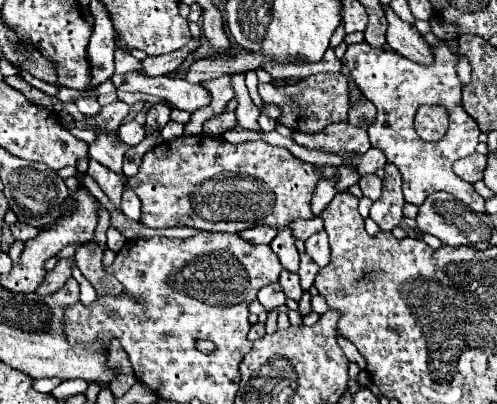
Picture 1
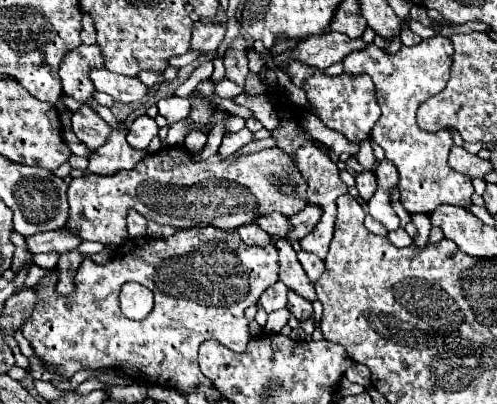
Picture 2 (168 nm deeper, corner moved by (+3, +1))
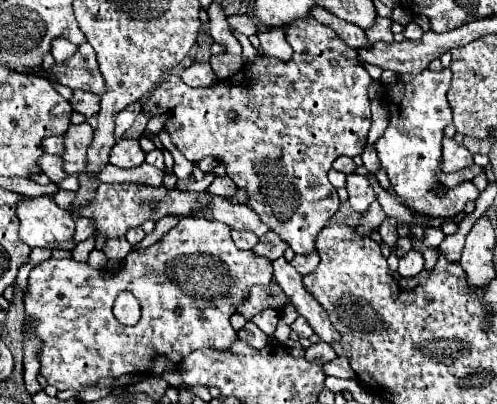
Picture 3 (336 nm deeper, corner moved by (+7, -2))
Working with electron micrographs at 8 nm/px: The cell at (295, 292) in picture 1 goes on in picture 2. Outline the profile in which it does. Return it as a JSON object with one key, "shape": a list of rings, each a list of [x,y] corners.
{"shape":[[[289,293],[289,309],[301,323],[313,315],[313,305],[309,305],[303,297],[297,297],[297,293]]]}

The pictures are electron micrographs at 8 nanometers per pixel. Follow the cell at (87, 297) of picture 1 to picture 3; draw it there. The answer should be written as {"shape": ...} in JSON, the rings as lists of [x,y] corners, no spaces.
{"shape":[[[77,218],[75,222],[77,222],[77,228],[75,228],[75,240],[77,240],[77,242],[87,240],[89,236],[93,236],[95,226],[93,226],[93,222],[91,222],[89,218]]]}

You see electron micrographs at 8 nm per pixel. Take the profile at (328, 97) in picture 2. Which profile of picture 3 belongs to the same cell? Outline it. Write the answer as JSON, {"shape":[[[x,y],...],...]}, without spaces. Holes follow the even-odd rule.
{"shape":[[[313,18],[309,20],[295,20],[293,24],[285,26],[285,34],[287,34],[287,42],[293,46],[293,56],[291,60],[283,62],[283,60],[277,60],[277,58],[267,58],[267,56],[257,56],[255,62],[243,66],[235,76],[227,78],[225,82],[217,82],[213,84],[211,88],[191,88],[187,86],[179,76],[167,76],[149,96],[149,100],[143,104],[143,110],[151,112],[151,116],[155,114],[161,114],[165,110],[171,110],[173,116],[163,124],[165,130],[169,130],[171,134],[171,140],[175,144],[175,148],[191,162],[199,162],[201,158],[205,156],[215,156],[219,160],[223,160],[227,164],[227,176],[239,186],[239,188],[247,188],[249,192],[249,202],[247,206],[251,206],[259,218],[269,224],[269,220],[273,220],[273,230],[293,248],[295,254],[313,254],[315,252],[315,240],[317,240],[317,234],[325,228],[325,224],[329,222],[329,218],[337,212],[339,208],[339,196],[337,196],[337,190],[331,186],[331,182],[327,180],[327,172],[331,170],[331,164],[333,160],[339,156],[339,154],[349,154],[349,156],[357,156],[361,154],[361,150],[365,148],[367,144],[367,132],[371,128],[371,98],[369,98],[369,84],[373,82],[373,78],[367,74],[367,70],[361,66],[359,58],[357,58],[357,52],[353,48],[349,48],[345,42],[341,42],[337,38],[337,34],[323,26],[323,24],[317,24]],[[229,110],[235,110],[235,118],[229,118],[227,112]]]}

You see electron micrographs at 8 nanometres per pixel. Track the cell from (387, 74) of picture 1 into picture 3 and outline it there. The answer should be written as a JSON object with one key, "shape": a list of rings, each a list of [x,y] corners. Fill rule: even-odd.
{"shape":[[[425,68],[425,72],[421,72],[421,74],[405,74],[405,76],[399,74],[397,82],[391,88],[387,88],[385,96],[383,96],[383,102],[387,104],[387,110],[389,110],[389,126],[379,136],[379,140],[373,144],[373,148],[377,150],[381,166],[385,168],[395,194],[415,214],[453,216],[453,214],[461,212],[469,200],[477,200],[477,196],[479,196],[479,190],[475,188],[473,182],[461,182],[455,188],[449,188],[449,186],[445,186],[439,180],[439,174],[441,174],[443,128],[447,124],[451,124],[451,108],[449,108],[447,98],[445,98],[449,84],[451,84],[451,70],[449,68],[443,68],[441,72],[433,72],[433,70]],[[437,188],[443,188],[443,194],[437,194],[435,192]]]}

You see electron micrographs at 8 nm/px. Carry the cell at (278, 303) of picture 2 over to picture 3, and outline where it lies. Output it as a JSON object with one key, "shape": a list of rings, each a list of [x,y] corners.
{"shape":[[[265,308],[265,312],[259,312],[257,316],[253,316],[253,322],[267,334],[271,336],[275,332],[275,326],[279,322],[279,312],[273,312],[273,308]]]}

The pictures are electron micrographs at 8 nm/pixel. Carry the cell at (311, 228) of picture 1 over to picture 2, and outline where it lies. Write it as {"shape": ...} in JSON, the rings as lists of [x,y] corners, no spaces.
{"shape":[[[267,213],[267,215],[259,215],[255,219],[255,223],[267,231],[269,235],[285,235],[289,231],[289,225],[287,225],[287,217],[281,215],[281,213]]]}

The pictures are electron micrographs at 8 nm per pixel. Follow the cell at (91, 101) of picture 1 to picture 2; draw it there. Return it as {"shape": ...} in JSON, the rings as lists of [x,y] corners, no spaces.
{"shape":[[[79,45],[77,49],[69,51],[59,67],[59,77],[63,83],[65,95],[73,97],[79,103],[85,103],[87,99],[91,99],[91,93],[95,91],[87,73],[89,69],[101,69],[101,67],[103,67],[103,61],[97,45]]]}

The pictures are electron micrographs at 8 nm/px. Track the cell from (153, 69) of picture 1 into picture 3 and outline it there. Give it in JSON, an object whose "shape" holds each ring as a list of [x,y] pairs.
{"shape":[[[247,14],[229,16],[227,22],[229,22],[229,28],[231,28],[231,30],[237,30],[237,32],[241,32],[241,34],[245,34],[245,36],[251,36],[251,34],[257,32],[257,24],[255,24]]]}

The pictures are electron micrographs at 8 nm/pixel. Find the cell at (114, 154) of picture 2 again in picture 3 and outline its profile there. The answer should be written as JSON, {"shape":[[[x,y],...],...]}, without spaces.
{"shape":[[[133,102],[133,104],[129,104],[129,108],[125,108],[125,110],[121,110],[117,114],[117,120],[115,120],[115,140],[123,138],[123,132],[133,124],[133,120],[137,118],[139,112],[141,112],[141,104]]]}

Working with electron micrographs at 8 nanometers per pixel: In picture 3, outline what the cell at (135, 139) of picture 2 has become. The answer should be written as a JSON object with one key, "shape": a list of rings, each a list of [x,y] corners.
{"shape":[[[123,138],[111,148],[111,154],[109,154],[109,162],[119,168],[139,166],[143,160],[145,160],[145,152],[139,146],[137,138]]]}

